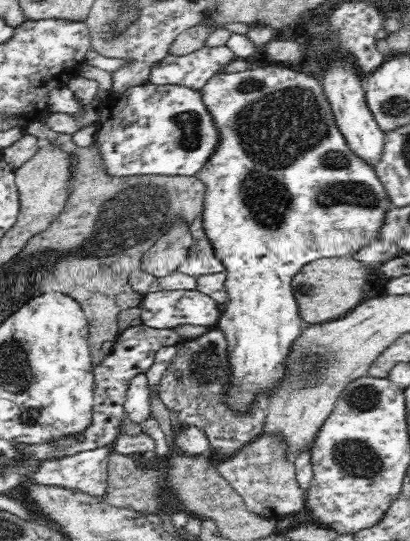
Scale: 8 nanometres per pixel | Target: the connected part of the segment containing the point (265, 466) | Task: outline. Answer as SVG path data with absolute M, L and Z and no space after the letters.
M260 435L245 445L241 451L237 451L235 455L226 460L215 462L215 467L230 484L230 487L233 487L241 495L241 499L245 500L247 510L265 516L267 519L279 520L305 509L306 490L303 490L297 482L295 464L291 460L293 457L289 457L287 454L288 447L284 443L284 437L281 435L279 437L278 435Z

